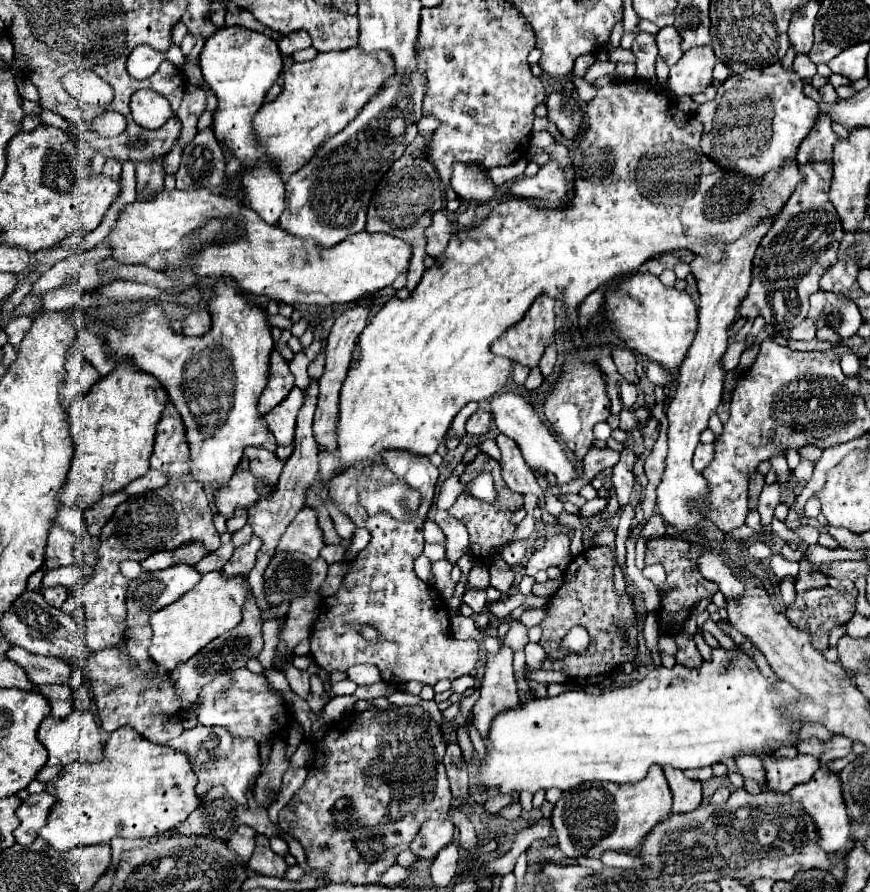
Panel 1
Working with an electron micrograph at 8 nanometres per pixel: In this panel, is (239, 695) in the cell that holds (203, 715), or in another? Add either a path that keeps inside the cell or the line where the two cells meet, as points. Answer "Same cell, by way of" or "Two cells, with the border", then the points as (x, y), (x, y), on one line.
Same cell, by way of (209, 714)

